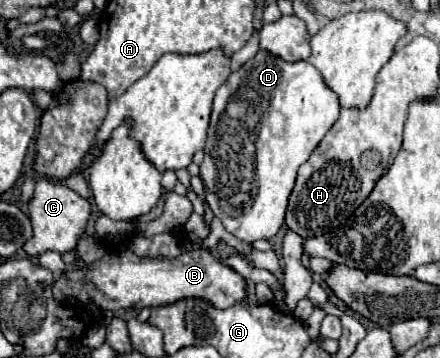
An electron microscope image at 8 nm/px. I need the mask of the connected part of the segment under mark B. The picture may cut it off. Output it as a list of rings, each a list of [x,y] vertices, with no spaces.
[[[130,249],[120,253],[106,253],[100,261],[86,265],[84,269],[66,271],[54,281],[54,297],[58,301],[94,301],[100,309],[144,309],[170,305],[180,299],[204,299],[216,309],[228,309],[248,299],[246,279],[232,267],[220,261],[218,255],[208,249],[184,251],[174,259],[166,257],[138,257]]]

